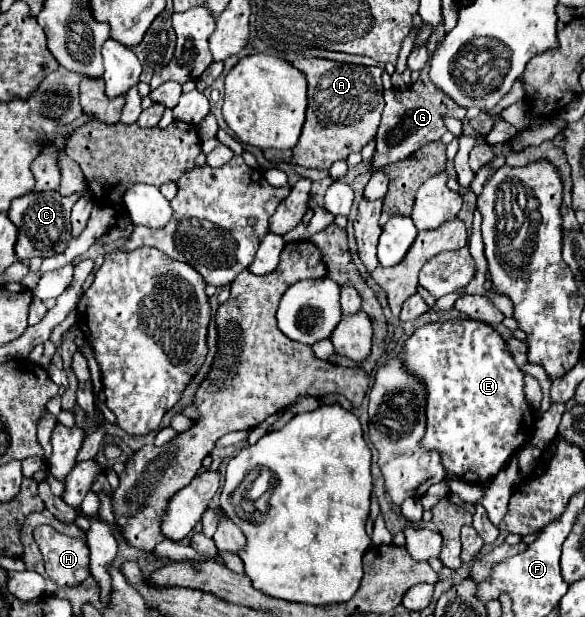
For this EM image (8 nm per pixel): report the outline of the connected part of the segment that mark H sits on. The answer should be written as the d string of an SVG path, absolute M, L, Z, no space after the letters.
M51 526L33 530L45 560L47 576L57 586L77 586L89 576L89 546L81 538L55 532Z

